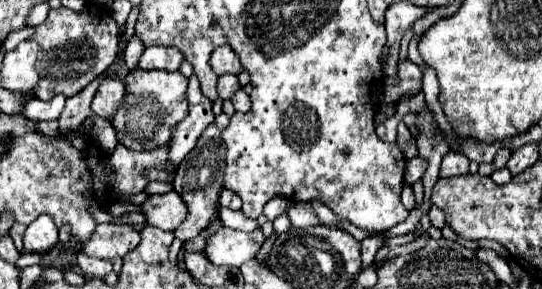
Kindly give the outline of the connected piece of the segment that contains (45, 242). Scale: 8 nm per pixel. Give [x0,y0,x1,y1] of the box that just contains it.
[24,214,58,252]

